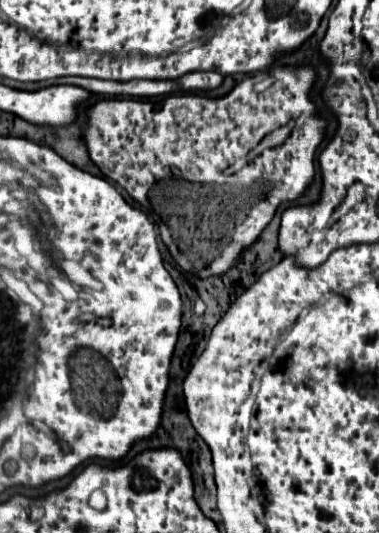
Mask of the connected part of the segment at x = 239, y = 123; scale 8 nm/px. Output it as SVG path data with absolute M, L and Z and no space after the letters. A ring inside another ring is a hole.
M274 67L272 71L262 71L254 77L248 77L244 81L240 81L228 95L218 97L218 99L210 99L204 95L168 95L164 99L156 99L156 101L140 101L140 99L102 99L96 105L92 105L86 113L88 113L88 125L82 131L86 147L88 147L88 155L90 159L96 163L96 167L104 173L104 177L112 179L114 183L118 183L120 187L124 187L128 191L128 195L140 203L142 207L148 207L156 219L160 221L160 237L164 241L164 245L168 247L170 255L174 257L174 261L188 273L198 275L200 279L208 279L214 275L222 275L226 271L230 271L232 267L236 267L240 263L240 255L244 249L248 249L250 245L256 243L256 239L260 237L260 233L268 227L268 223L272 221L278 205L286 203L286 201L296 201L298 197L304 195L304 191L310 187L310 183L314 181L316 169L314 169L314 159L316 159L316 151L318 145L324 141L326 137L326 127L328 121L320 117L318 105L310 99L310 91L314 87L318 79L316 69L312 67ZM288 121L296 121L296 129L292 131L292 135L288 137L288 141L280 147L268 149L256 157L250 157L250 153L258 147L258 143L272 133L274 129L286 125Z

